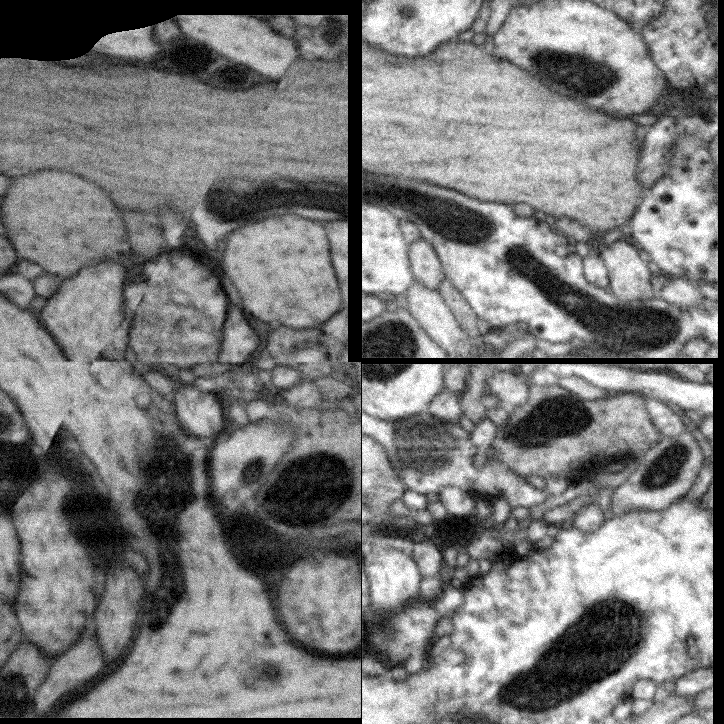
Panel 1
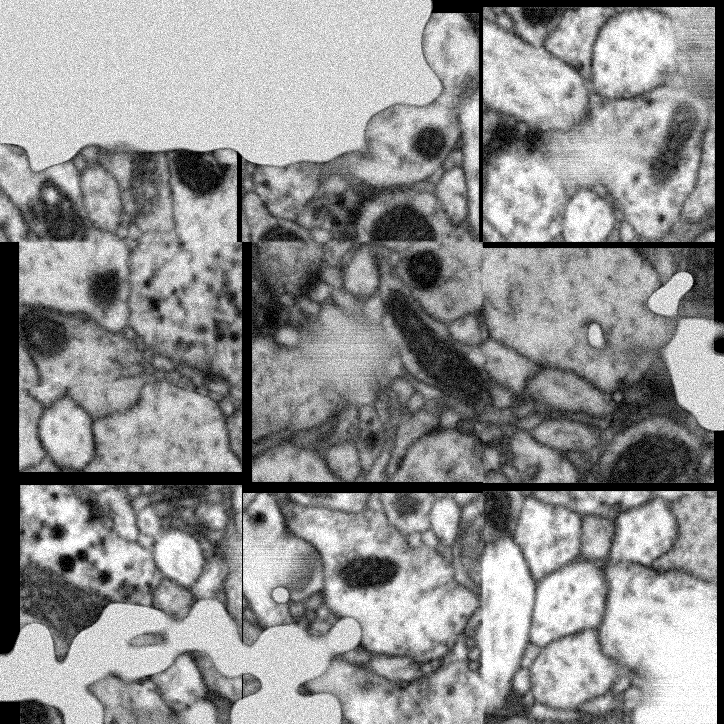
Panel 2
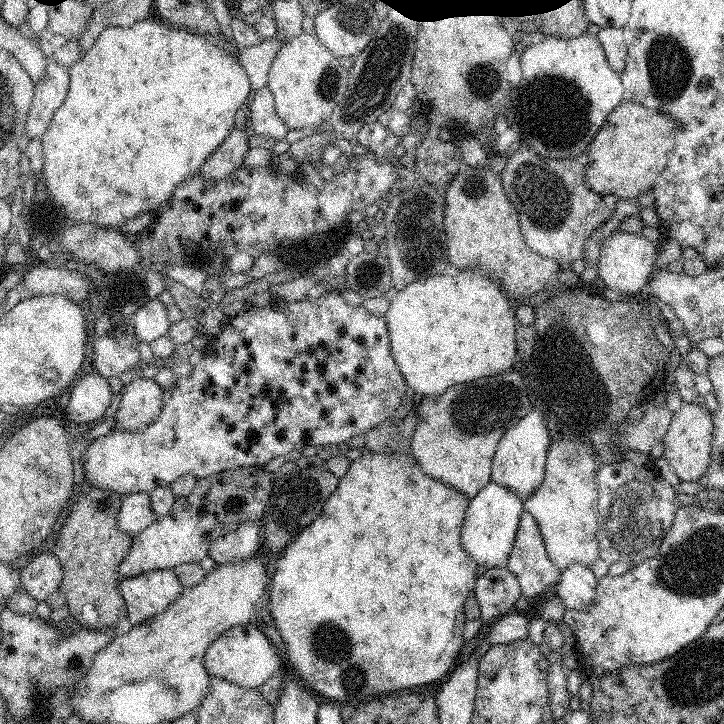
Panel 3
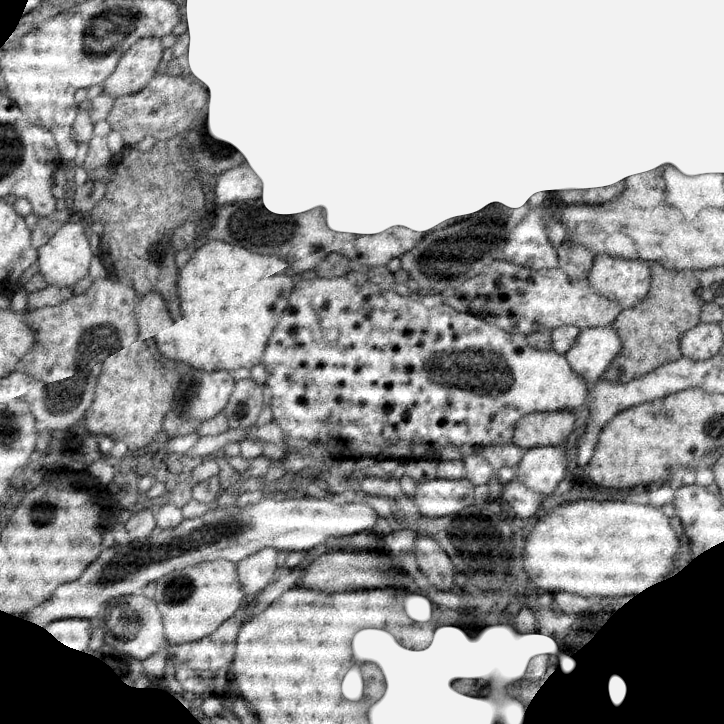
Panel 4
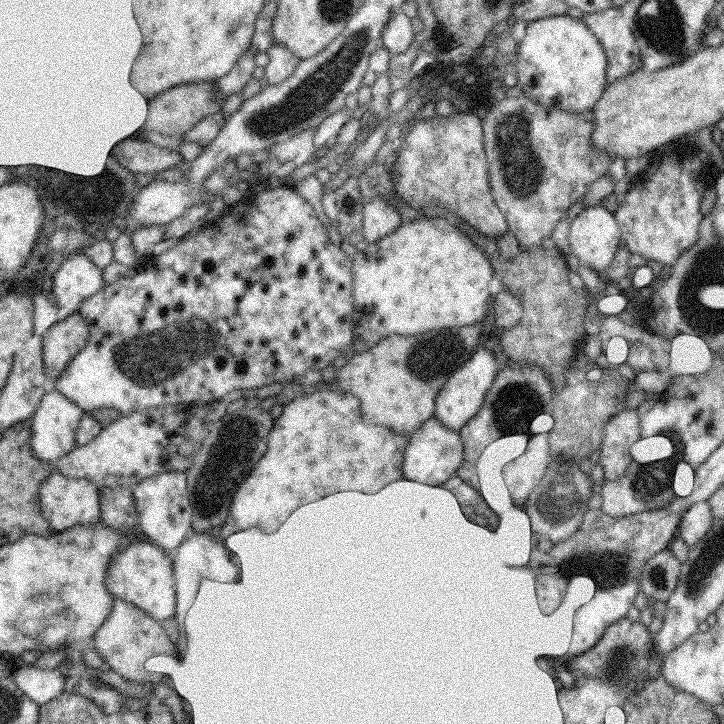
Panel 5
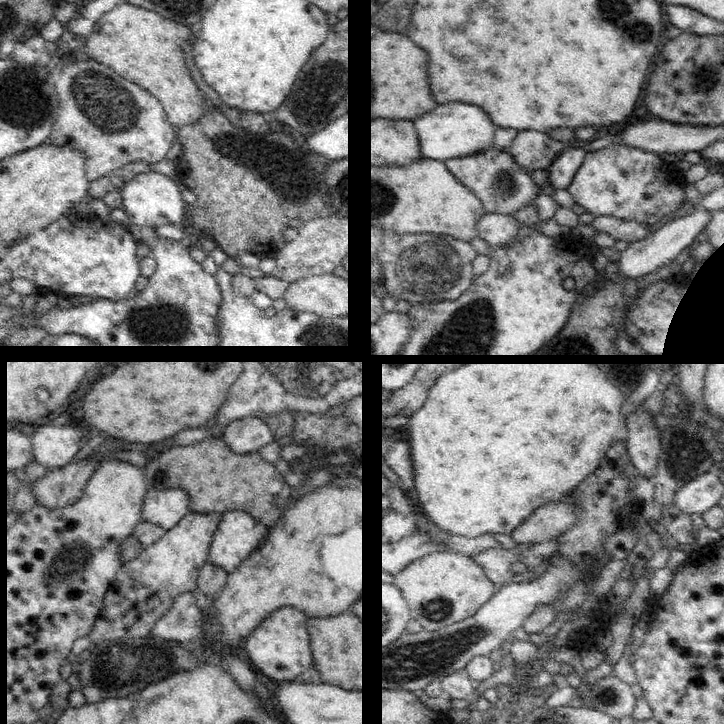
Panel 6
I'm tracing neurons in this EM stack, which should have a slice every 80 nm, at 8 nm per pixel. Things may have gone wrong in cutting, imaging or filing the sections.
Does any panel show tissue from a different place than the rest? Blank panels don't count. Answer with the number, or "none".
1

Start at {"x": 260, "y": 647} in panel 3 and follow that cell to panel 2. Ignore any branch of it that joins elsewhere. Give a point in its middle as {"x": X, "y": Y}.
{"x": 572, "y": 599}

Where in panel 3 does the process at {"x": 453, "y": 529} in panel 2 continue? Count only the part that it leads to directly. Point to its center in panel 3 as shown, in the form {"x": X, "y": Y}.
{"x": 574, "y": 589}

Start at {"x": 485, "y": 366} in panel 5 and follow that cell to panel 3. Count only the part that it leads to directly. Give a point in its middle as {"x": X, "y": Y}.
{"x": 518, "y": 458}

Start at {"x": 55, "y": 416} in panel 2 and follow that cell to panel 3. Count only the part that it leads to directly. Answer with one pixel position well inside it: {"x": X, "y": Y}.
{"x": 489, "y": 523}

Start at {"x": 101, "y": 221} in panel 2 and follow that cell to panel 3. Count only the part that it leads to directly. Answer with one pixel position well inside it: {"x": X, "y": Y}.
{"x": 685, "y": 445}

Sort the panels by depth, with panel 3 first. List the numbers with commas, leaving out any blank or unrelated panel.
3, 6, 4, 5, 2

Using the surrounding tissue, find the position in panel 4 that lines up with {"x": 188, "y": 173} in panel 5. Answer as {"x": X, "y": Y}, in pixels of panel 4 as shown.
{"x": 386, "y": 513}

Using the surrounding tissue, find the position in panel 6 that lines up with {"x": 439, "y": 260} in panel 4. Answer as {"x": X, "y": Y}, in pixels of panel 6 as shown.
{"x": 114, "y": 672}

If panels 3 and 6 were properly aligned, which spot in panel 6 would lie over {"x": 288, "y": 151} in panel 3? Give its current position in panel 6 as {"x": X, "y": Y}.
{"x": 512, "y": 587}

